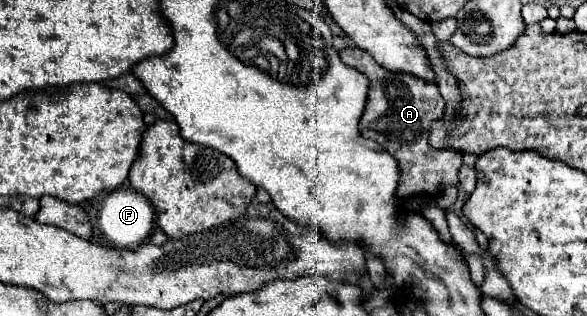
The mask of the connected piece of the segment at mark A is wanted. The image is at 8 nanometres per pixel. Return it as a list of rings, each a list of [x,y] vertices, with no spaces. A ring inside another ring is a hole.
[[[344,49],[342,61],[370,79],[370,93],[366,111],[360,121],[360,131],[364,137],[374,139],[390,155],[398,159],[400,165],[400,185],[398,199],[413,195],[441,193],[446,187],[458,185],[458,169],[462,159],[454,151],[434,149],[428,143],[428,133],[432,123],[440,121],[444,115],[444,99],[436,83],[422,81],[406,73],[392,73],[380,67],[366,51],[362,49]]]

